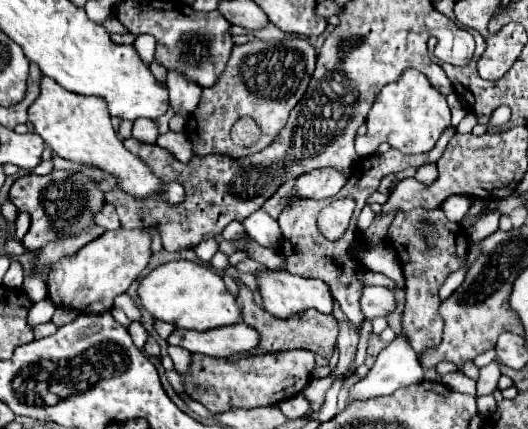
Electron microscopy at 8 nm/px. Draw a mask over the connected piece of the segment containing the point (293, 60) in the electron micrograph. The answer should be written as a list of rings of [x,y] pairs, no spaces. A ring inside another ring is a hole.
[[[288,36],[282,42],[262,42],[252,38],[244,46],[236,46],[226,70],[214,86],[204,88],[196,110],[188,118],[186,136],[194,146],[194,154],[228,154],[232,158],[242,158],[266,148],[284,128],[290,108],[294,108],[294,104],[304,96],[314,72],[314,62],[314,48],[306,40],[294,36]],[[244,116],[260,126],[260,140],[250,148],[240,146],[230,138],[234,122]]]

